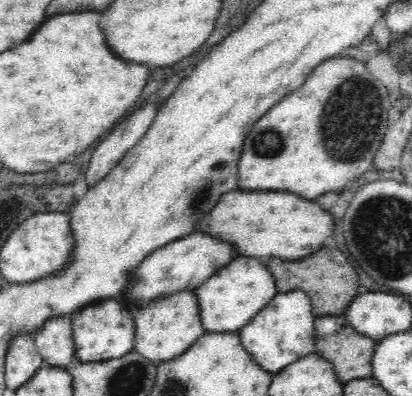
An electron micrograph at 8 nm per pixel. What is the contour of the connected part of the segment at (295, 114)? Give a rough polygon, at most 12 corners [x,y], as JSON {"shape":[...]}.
{"shape":[[324,60],[251,128],[239,188],[312,201],[372,171],[393,98]]}

